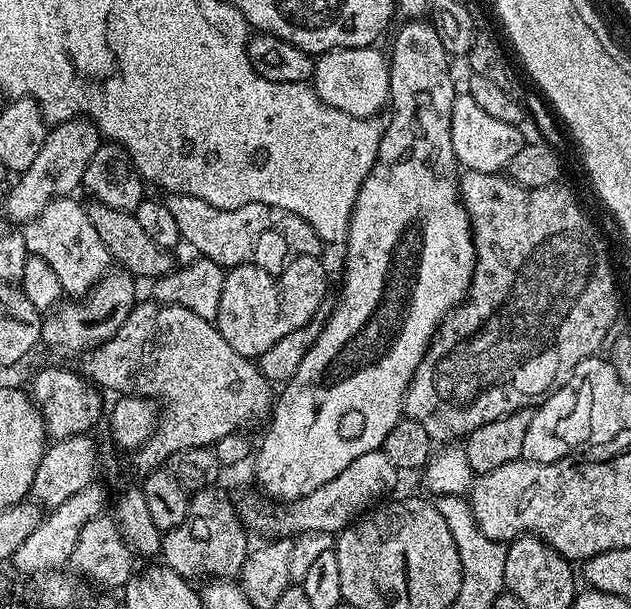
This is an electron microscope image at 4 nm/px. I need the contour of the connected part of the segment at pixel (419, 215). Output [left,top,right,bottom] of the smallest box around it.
[254,20,476,504]

